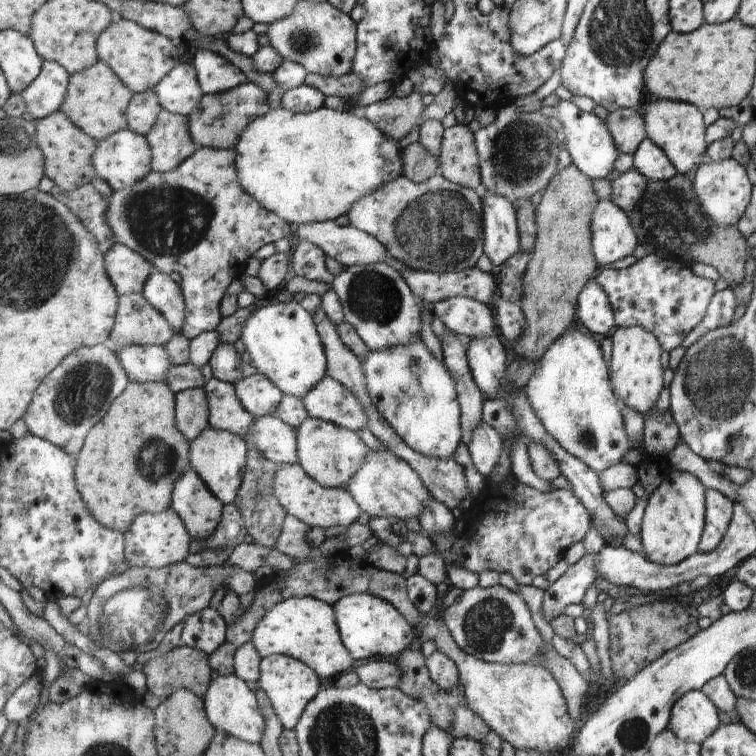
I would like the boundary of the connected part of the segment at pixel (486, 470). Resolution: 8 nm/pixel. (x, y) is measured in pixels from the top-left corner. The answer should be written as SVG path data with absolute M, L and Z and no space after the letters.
M482 420L473 430L469 444L472 462L482 476L490 475L496 468L502 449L501 434Z

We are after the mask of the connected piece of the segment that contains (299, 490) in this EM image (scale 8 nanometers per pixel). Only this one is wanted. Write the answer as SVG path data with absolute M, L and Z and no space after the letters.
M298 462L294 464L286 464L279 466L273 478L273 494L277 501L286 509L288 515L294 515L298 520L305 522L311 527L322 527L325 529L329 526L350 526L358 520L361 513L359 503L355 501L355 497L346 489L328 488L317 483L303 466Z

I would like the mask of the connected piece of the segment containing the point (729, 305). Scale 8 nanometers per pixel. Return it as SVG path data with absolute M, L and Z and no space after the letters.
M730 287L720 290L720 292L716 291L711 298L707 314L683 341L682 345L684 348L687 349L689 346L694 345L696 341L700 341L700 339L704 338L705 334L710 333L711 330L730 325L732 318L734 318L736 307L734 291Z

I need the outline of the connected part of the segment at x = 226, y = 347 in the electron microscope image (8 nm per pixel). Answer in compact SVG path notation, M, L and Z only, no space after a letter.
M221 342L212 353L209 364L215 379L225 383L236 384L240 378L241 358L233 344Z

